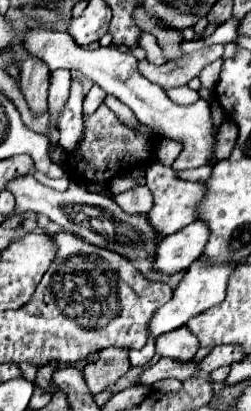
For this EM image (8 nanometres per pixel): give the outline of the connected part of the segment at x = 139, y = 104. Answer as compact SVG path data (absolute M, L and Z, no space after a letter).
M47 28L29 30L23 36L23 44L35 58L41 58L43 62L47 62L47 66L51 70L57 70L57 68L79 70L83 76L87 76L89 80L99 84L107 94L113 94L123 104L127 104L135 112L135 116L139 118L141 124L153 128L163 138L181 142L183 150L181 150L181 156L177 156L177 160L173 162L175 170L193 170L193 168L215 162L213 152L215 152L217 130L213 126L209 102L199 98L197 102L187 104L187 106L175 104L159 84L147 80L137 70L139 62L129 52L119 52L119 50L111 50L111 48L95 48L95 50L83 48L83 46L77 46L75 40L67 32L55 32L55 30L47 30Z

